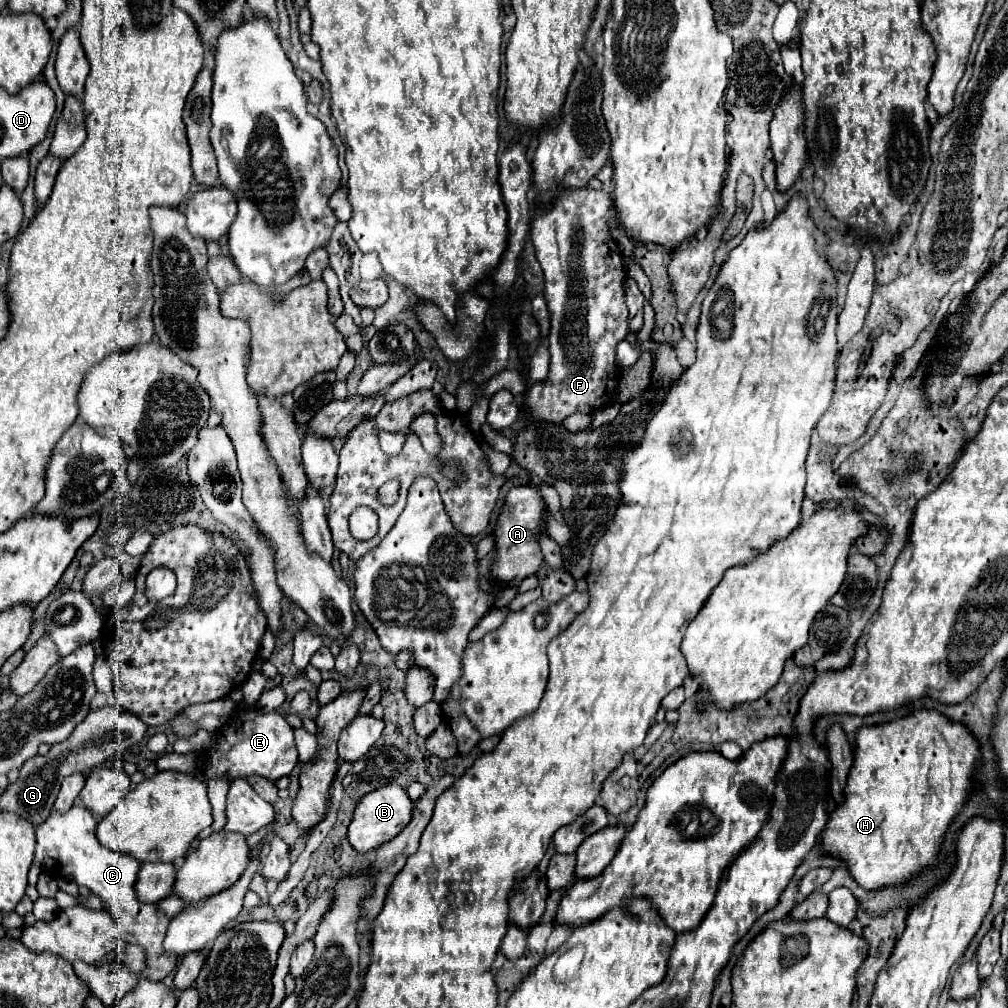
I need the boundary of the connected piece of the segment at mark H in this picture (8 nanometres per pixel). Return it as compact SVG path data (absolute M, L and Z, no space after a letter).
M918 712L884 726L864 726L856 734L854 766L844 788L846 802L836 806L822 832L822 850L846 860L854 880L866 890L896 886L934 864L944 832L958 814L972 788L972 770L978 742L962 724L950 722L938 712Z

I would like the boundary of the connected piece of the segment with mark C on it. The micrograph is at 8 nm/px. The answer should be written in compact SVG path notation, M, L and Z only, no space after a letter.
M74 804L66 814L52 812L46 822L36 828L36 862L44 872L54 872L74 880L78 886L86 886L92 894L106 900L110 914L120 926L120 936L124 942L138 944L144 948L148 958L148 974L152 980L164 980L174 968L176 958L164 954L162 940L166 936L166 926L170 918L156 910L156 904L142 904L134 896L134 882L140 862L128 854L108 850L96 840L96 820L80 804Z

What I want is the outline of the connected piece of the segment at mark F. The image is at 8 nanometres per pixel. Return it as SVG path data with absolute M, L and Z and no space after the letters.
M582 188L582 190L566 190L566 194L558 194L558 202L554 202L554 206L550 206L550 210L538 210L538 206L534 206L534 218L532 218L532 228L530 228L530 240L534 242L536 248L536 258L544 270L544 278L546 278L546 286L544 286L544 296L548 302L548 310L552 316L552 328L548 334L548 350L550 350L550 372L548 372L548 380L546 382L532 382L532 386L526 392L526 406L532 412L532 416L560 424L564 418L568 418L574 412L582 412L582 414L592 414L602 410L604 406L608 406L614 400L614 392L616 392L616 376L618 376L618 368L616 368L616 360L614 360L614 350L616 344L620 340L624 340L626 332L628 332L628 308L626 308L626 300L624 300L624 280L626 280L626 264L624 264L624 256L618 248L618 244L612 240L610 232L608 232L608 208L612 206L612 196L606 190L592 190L592 188Z

